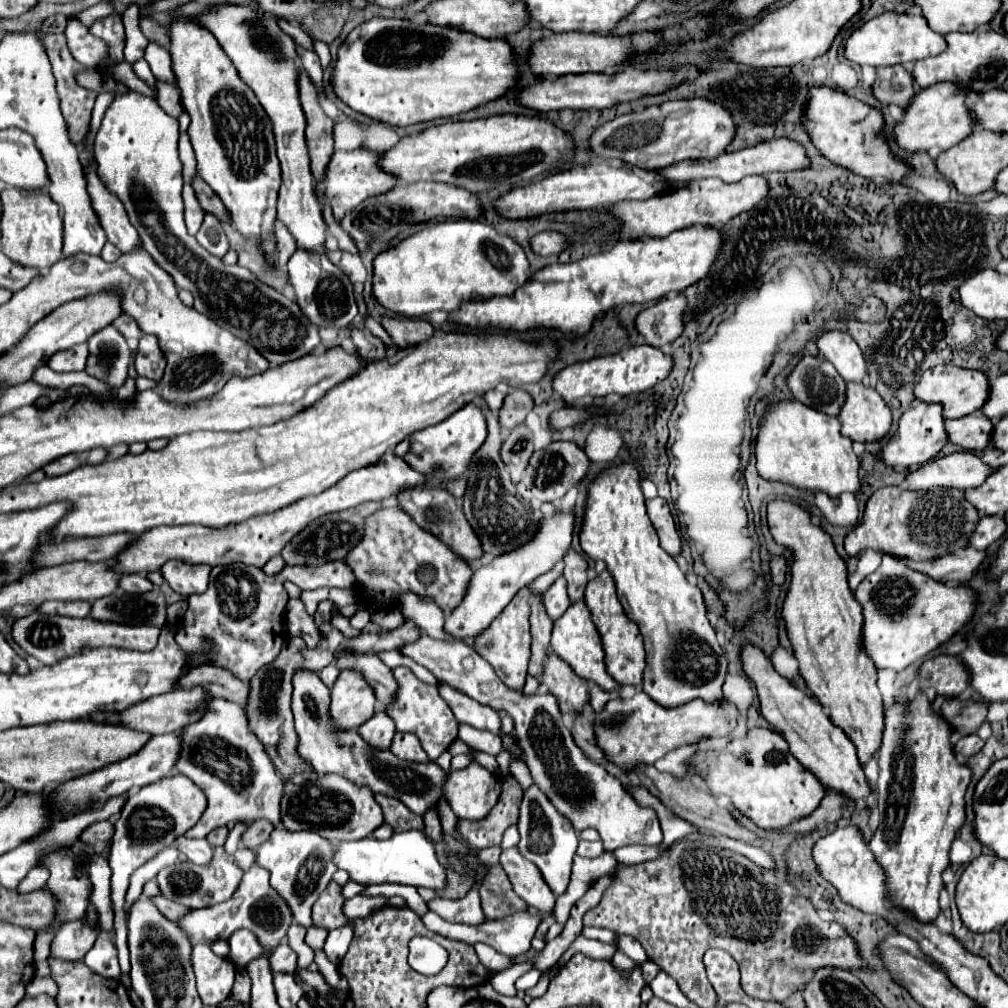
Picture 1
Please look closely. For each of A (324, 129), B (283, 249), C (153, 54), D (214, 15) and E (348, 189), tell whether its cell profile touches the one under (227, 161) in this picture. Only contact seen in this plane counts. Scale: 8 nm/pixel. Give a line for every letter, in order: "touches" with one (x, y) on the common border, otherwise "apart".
A: apart
B: touches (274, 239)
C: touches (172, 68)
D: touches (257, 100)
E: apart

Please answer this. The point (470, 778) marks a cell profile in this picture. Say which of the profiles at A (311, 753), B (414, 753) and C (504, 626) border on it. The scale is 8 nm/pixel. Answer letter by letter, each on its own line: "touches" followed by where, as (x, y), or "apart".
A: touches (442, 788)
B: apart
C: apart

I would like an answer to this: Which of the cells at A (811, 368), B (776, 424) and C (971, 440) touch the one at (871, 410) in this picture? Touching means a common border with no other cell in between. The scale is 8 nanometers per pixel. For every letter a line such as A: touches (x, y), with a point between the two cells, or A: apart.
A: touches (845, 400)
B: touches (841, 431)
C: apart

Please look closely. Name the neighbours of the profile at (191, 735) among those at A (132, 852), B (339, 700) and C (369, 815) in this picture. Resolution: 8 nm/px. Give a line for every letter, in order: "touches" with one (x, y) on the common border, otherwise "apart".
A: touches (191, 780)
B: apart
C: touches (280, 802)

